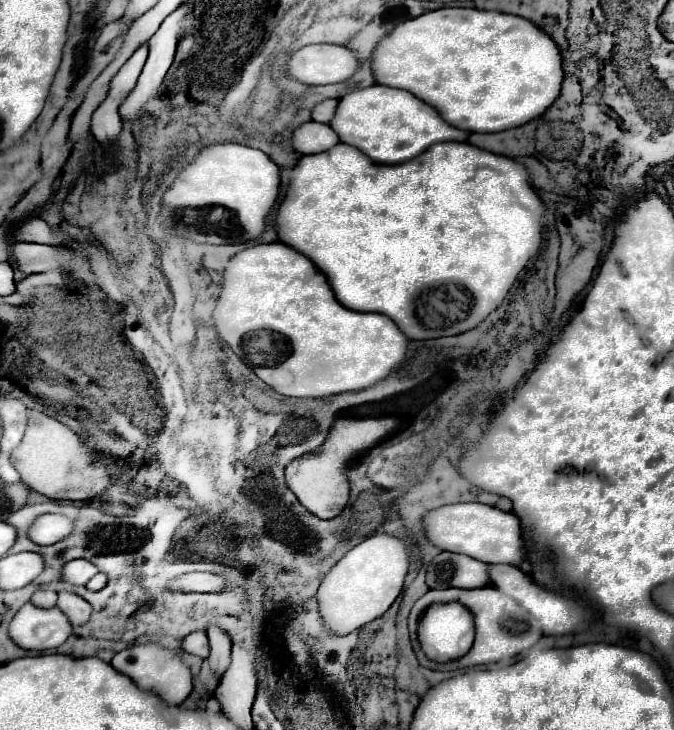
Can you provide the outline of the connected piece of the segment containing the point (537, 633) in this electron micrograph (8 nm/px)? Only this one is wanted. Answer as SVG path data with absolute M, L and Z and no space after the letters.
M484 587L484 589L436 589L436 591L428 591L412 607L410 629L416 627L414 621L420 619L420 615L426 611L426 607L430 607L432 603L444 603L444 601L460 601L462 605L466 605L472 611L474 621L476 621L476 639L474 639L474 645L472 645L470 653L466 657L462 657L462 659L446 663L446 671L458 671L458 669L466 669L466 667L498 663L502 659L516 657L522 651L526 651L532 645L536 645L538 639L542 637L538 621L530 613L526 613L512 597L500 593L496 587Z

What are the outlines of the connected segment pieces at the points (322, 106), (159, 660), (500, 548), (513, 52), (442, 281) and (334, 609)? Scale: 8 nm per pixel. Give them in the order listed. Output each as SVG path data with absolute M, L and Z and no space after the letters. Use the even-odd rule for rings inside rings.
M326 99L322 103L318 103L312 111L312 119L318 121L318 123L330 123L334 113L336 113L336 107L338 107L338 101L336 99Z
M142 643L142 645L126 647L124 651L116 653L110 663L120 673L132 677L134 683L138 683L142 689L158 693L170 705L180 705L192 693L192 671L190 671L190 667L174 651L162 647L160 643Z
M458 503L458 505L444 505L430 511L424 517L426 535L430 543L444 551L452 553L466 553L484 563L506 563L506 565L520 565L524 561L524 537L520 519L514 513L500 511L498 507L482 505L482 503Z
M476 7L474 9L438 9L438 11L430 11L430 13L424 13L416 19L408 19L408 21L396 25L396 29L390 35L386 35L380 41L380 45L374 49L372 71L374 71L374 77L380 85L410 91L412 95L420 97L428 105L436 107L440 111L440 115L450 125L454 125L458 129L466 129L470 133L498 133L498 131L512 129L512 127L520 127L520 125L532 121L532 117L540 117L540 113L544 113L544 109L548 109L548 105L552 105L552 101L556 101L556 97L560 97L562 81L564 81L562 55L558 51L558 45L552 41L552 37L548 37L548 33L540 31L540 27L536 27L532 21L528 21L524 17L506 15L506 13L500 13L500 11L482 11L482 9L476 9Z
M458 141L436 143L432 145L432 149L426 149L420 157L414 157L412 161L400 163L400 165L374 163L368 155L360 153L360 149L338 143L334 149L328 149L324 153L304 155L300 163L294 167L294 175L290 179L286 199L282 201L280 211L278 211L276 231L282 243L294 247L296 251L304 253L316 263L316 267L328 277L336 293L336 299L342 305L354 311L384 313L392 317L398 323L398 327L412 339L434 339L434 337L444 337L444 335L460 335L460 333L474 329L506 299L518 275L540 255L540 249L544 245L544 223L542 223L544 213L546 213L544 201L540 199L534 185L530 183L530 173L522 163L504 155L484 151L470 143L458 143ZM442 285L456 285L456 293L446 287L442 289Z
M386 533L368 537L352 551L348 551L324 577L318 589L320 615L326 625L334 633L346 635L384 615L402 593L406 575L410 571L410 553L412 551L406 541Z

